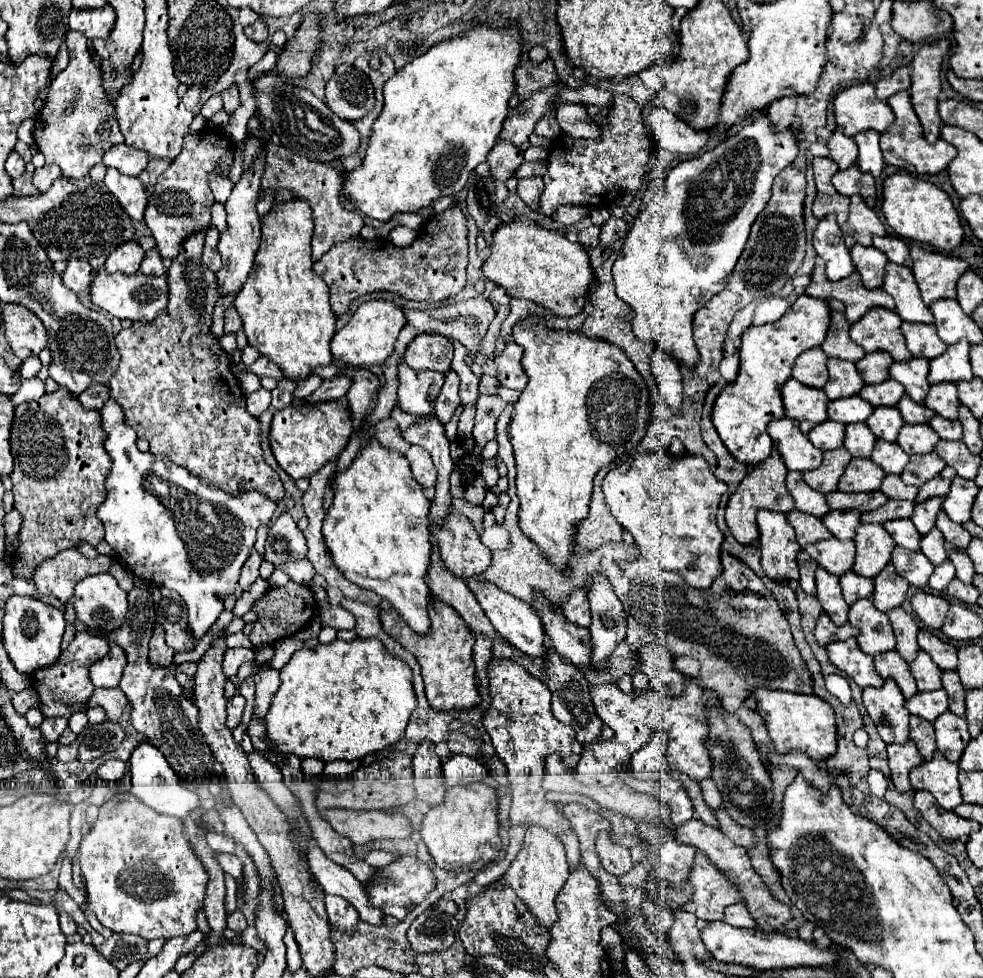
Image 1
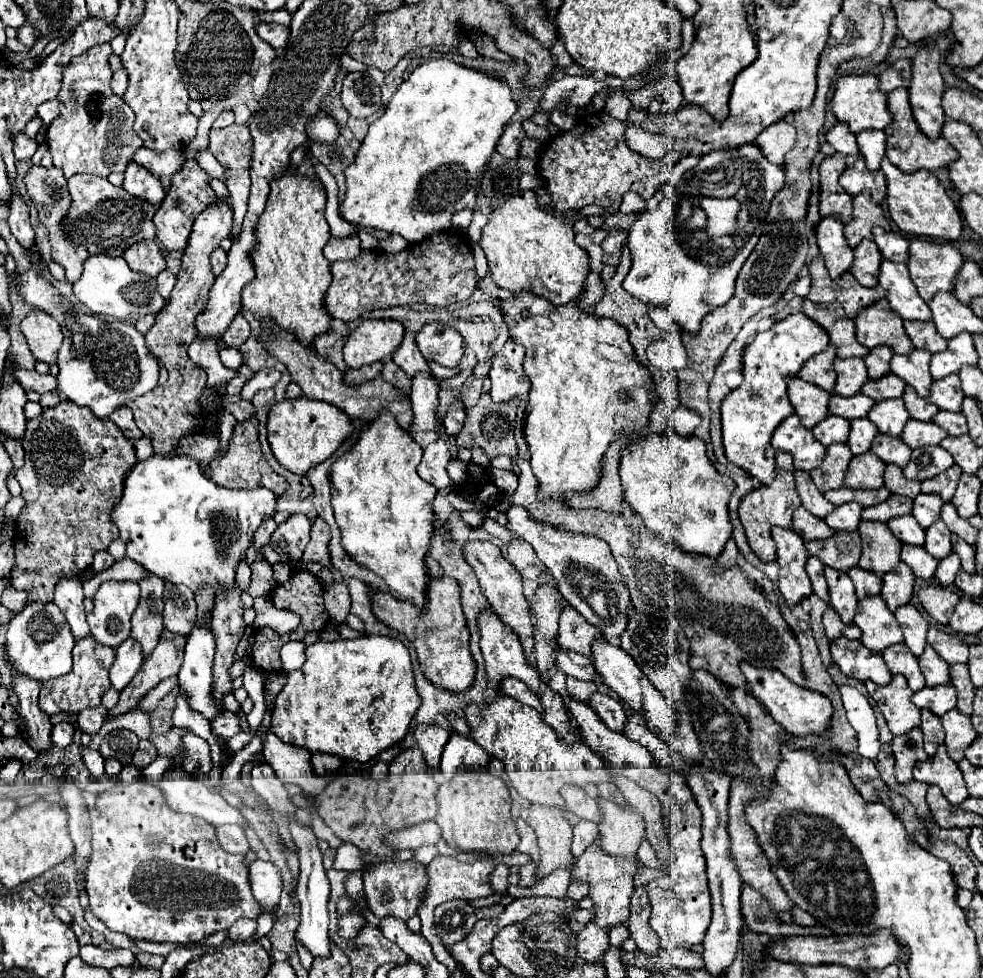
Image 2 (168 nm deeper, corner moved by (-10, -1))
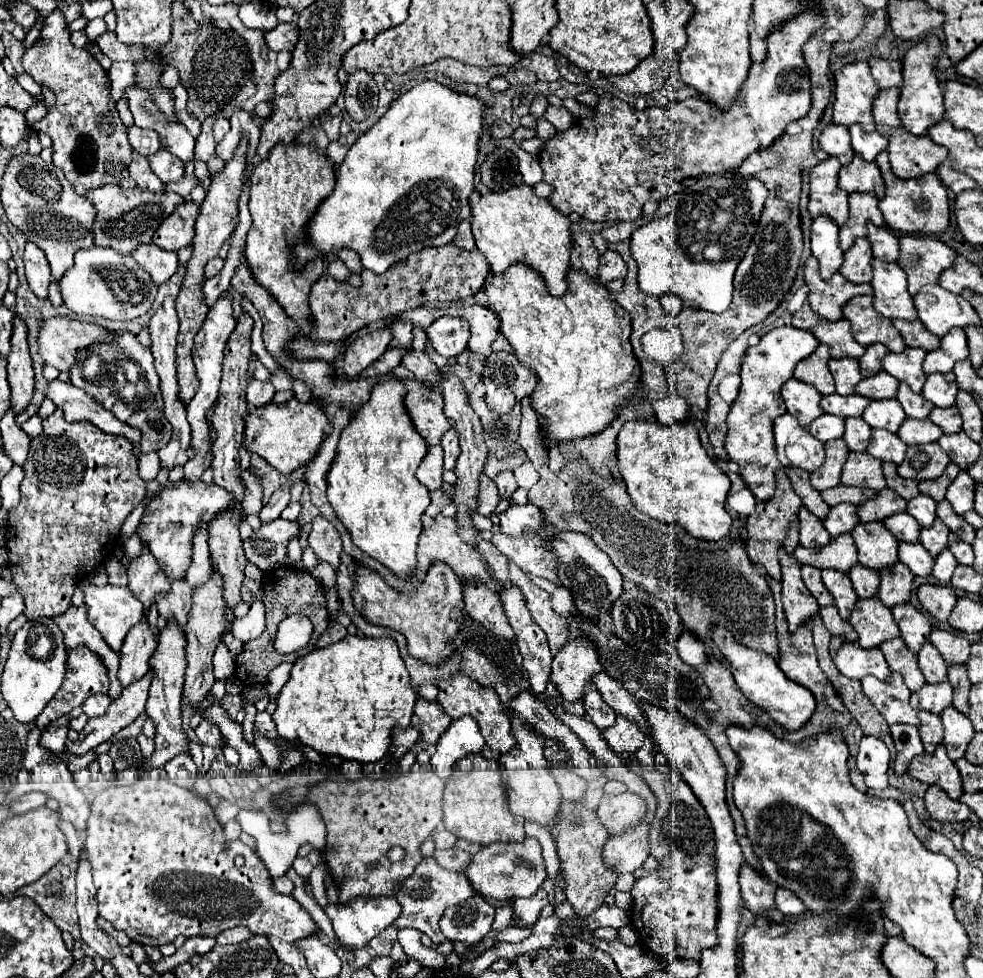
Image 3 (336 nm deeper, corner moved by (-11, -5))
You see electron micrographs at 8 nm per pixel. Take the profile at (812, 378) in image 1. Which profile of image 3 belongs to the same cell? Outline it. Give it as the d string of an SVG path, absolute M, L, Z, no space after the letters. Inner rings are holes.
M819 345L807 359L803 359L797 369L795 377L803 383L813 385L821 395L835 393L835 381L827 369L827 361L831 359L827 345Z

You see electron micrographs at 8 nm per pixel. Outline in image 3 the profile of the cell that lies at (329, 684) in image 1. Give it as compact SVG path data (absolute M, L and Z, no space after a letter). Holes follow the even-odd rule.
M347 635L345 639L311 651L295 661L291 677L277 697L273 721L279 735L287 741L307 745L326 756L339 756L359 763L375 763L389 751L393 741L393 729L409 727L415 701L417 695L411 689L409 673L403 665L399 647L395 645L393 637L371 639Z

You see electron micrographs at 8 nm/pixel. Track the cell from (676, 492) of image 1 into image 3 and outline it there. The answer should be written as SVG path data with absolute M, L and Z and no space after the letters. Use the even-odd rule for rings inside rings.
M629 421L617 437L617 467L633 505L661 521L681 525L691 537L719 541L731 529L725 499L729 477L707 457L693 423L661 425L655 421Z

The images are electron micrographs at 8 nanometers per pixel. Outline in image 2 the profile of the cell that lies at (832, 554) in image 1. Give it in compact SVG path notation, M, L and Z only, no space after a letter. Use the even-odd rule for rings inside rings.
M836 531L832 537L822 539L822 541L810 541L806 543L806 551L820 559L824 565L836 569L836 571L850 571L852 567L858 565L860 557L860 537L858 533L848 533L848 531Z

